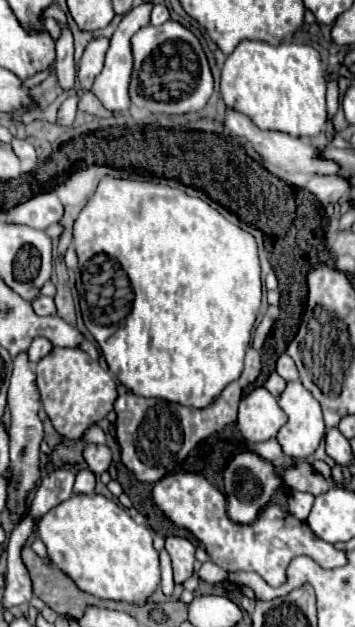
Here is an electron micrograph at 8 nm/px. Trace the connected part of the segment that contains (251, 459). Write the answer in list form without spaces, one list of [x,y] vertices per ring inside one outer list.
[[[239,453],[235,455],[225,473],[223,473],[223,485],[225,485],[225,497],[227,497],[227,513],[231,521],[235,523],[251,523],[255,521],[257,513],[269,503],[275,489],[281,485],[281,473],[283,469],[273,467],[269,461],[255,453]]]

